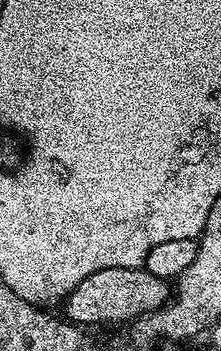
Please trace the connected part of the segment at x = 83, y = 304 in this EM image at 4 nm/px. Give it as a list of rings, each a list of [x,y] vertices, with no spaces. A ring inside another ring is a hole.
[[[144,266],[96,270],[96,274],[88,274],[88,278],[84,278],[84,282],[80,282],[80,286],[76,286],[76,290],[72,290],[66,297],[64,316],[71,324],[79,326],[118,324],[121,320],[132,322],[154,311],[171,295],[171,292],[171,285],[167,281],[161,280]]]

